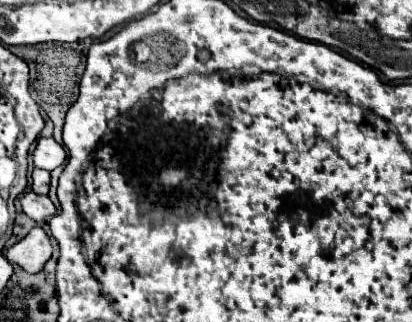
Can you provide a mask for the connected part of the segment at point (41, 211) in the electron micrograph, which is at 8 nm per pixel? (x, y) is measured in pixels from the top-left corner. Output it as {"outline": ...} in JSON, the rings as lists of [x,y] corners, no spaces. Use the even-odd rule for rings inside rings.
{"outline":[[[34,191],[24,193],[24,197],[22,197],[22,209],[36,223],[44,223],[44,221],[48,221],[56,213],[52,201],[46,195],[36,195]]]}

